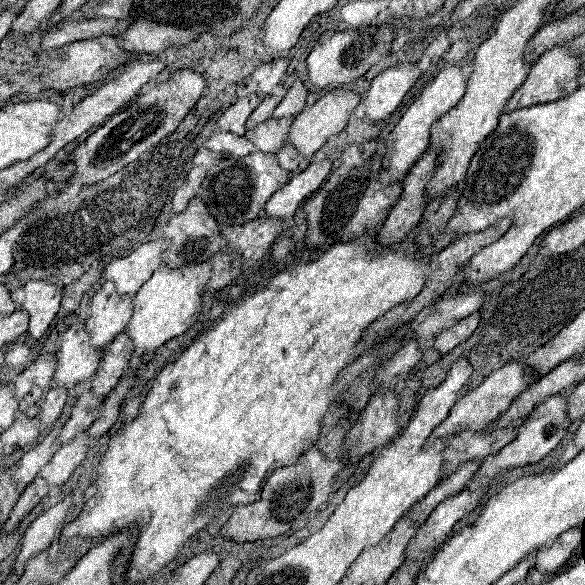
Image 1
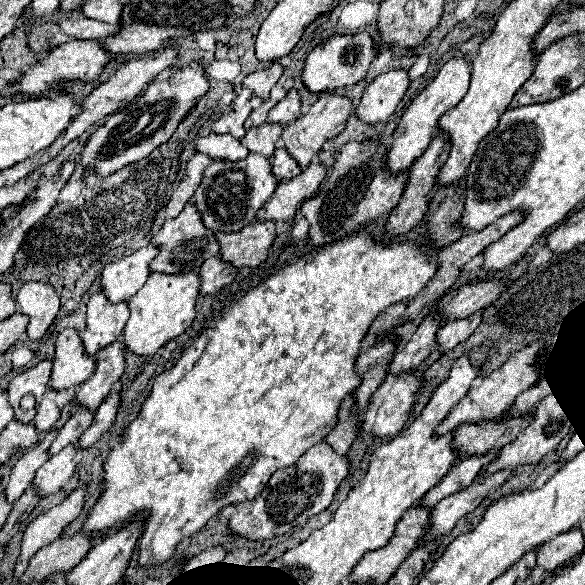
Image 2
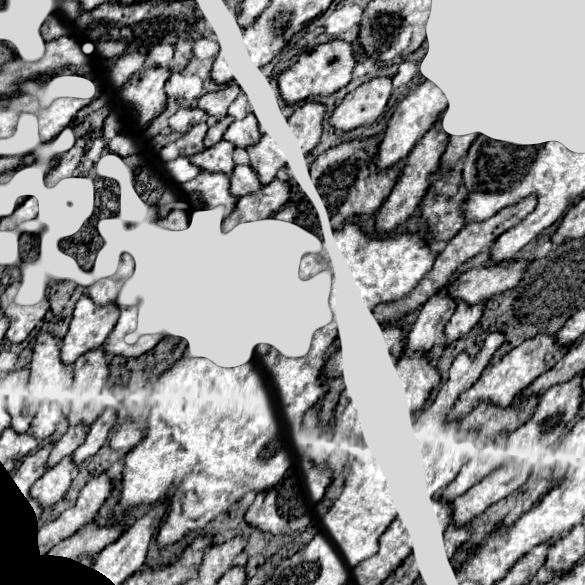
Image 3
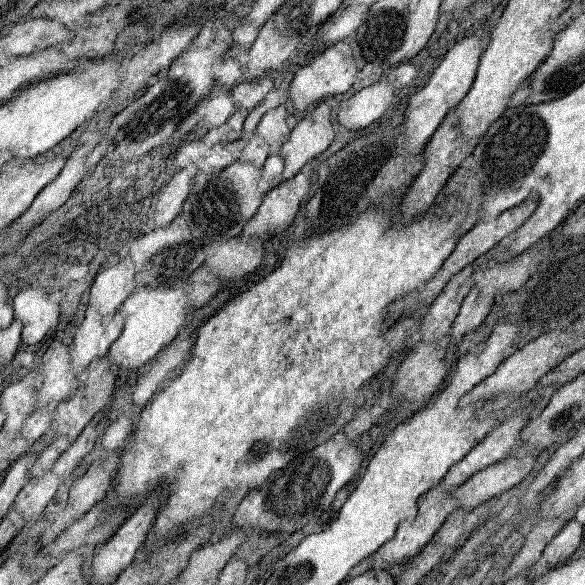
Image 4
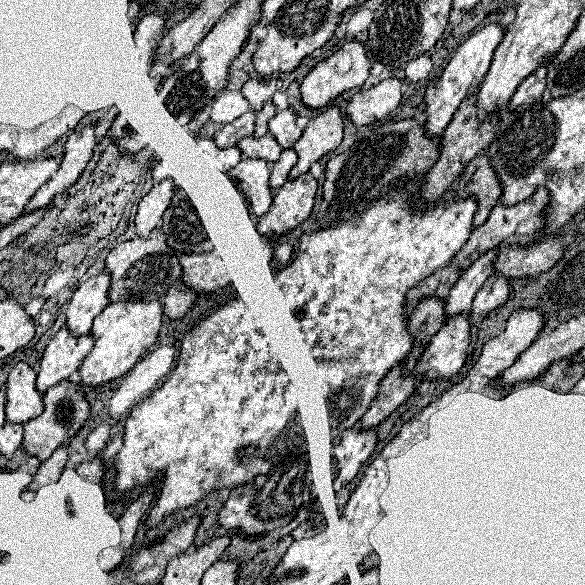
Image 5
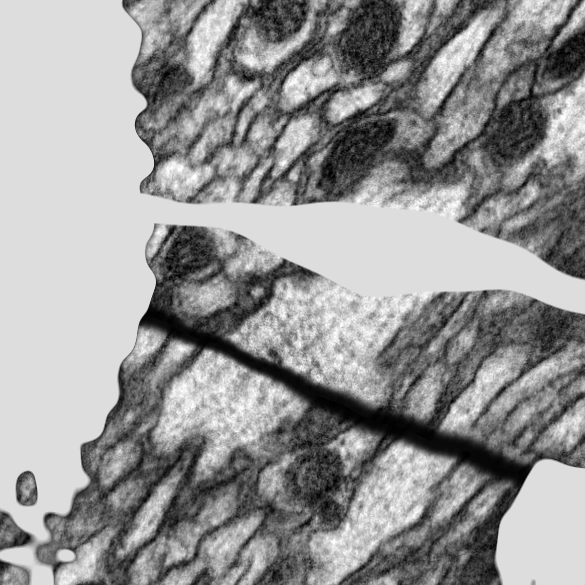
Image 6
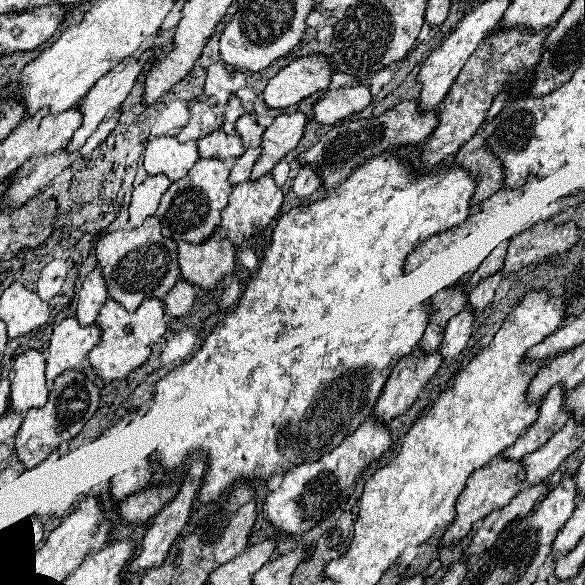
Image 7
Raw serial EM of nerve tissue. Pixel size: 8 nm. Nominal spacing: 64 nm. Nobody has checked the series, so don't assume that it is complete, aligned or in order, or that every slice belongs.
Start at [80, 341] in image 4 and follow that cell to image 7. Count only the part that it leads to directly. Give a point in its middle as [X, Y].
[70, 341]

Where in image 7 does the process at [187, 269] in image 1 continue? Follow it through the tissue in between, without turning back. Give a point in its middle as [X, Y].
[127, 337]

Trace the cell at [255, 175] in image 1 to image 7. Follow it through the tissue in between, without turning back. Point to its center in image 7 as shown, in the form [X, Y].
[193, 209]

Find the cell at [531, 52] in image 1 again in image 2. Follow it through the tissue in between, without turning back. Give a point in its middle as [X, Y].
[576, 21]

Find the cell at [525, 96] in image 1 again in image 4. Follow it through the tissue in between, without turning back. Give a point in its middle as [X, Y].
[579, 51]

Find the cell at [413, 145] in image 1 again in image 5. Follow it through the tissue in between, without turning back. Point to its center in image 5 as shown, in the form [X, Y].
[466, 71]

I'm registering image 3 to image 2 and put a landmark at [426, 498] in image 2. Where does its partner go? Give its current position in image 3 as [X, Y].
[437, 500]

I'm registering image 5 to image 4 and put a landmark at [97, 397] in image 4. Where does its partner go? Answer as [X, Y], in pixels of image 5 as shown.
[71, 408]

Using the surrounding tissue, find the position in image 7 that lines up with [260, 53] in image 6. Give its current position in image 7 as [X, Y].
[249, 48]

